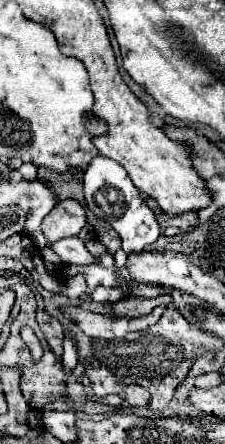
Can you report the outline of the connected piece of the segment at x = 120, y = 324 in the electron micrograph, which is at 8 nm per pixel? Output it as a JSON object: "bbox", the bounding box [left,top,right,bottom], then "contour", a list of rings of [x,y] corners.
{"bbox":[65,305,165,339],"contour":[[[159,305],[153,309],[153,313],[149,313],[141,319],[115,319],[111,315],[99,315],[99,313],[89,313],[89,311],[81,311],[77,307],[65,307],[65,317],[75,319],[79,329],[83,333],[87,333],[89,337],[94,339],[123,339],[127,333],[133,331],[143,331],[149,325],[159,321],[165,305]]]}

